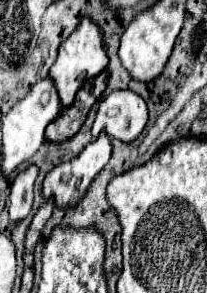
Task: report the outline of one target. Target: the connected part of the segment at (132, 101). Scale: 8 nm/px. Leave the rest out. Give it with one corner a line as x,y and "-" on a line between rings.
113,91
99,105
93,137
107,131
109,137
119,141
133,141
139,137
147,123
147,105
133,91

